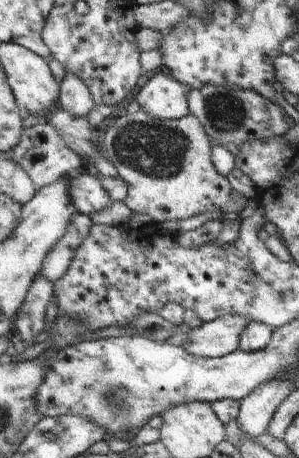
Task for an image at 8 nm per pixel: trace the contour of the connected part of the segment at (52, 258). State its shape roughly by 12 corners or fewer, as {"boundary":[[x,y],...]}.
{"boundary":[[77,213],[69,233],[47,255],[41,277],[55,287],[93,233],[91,215]]}

